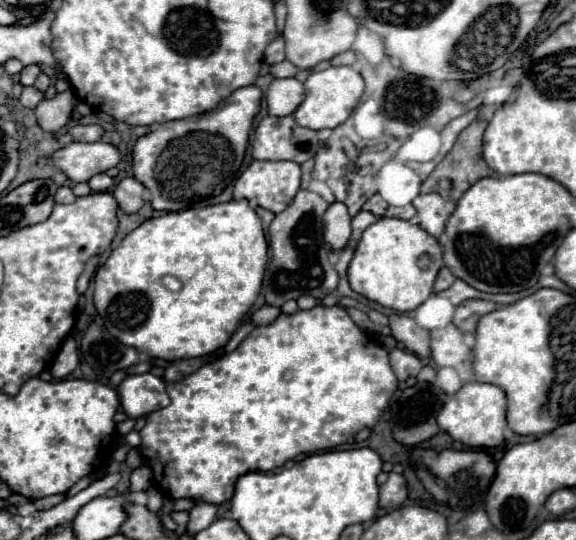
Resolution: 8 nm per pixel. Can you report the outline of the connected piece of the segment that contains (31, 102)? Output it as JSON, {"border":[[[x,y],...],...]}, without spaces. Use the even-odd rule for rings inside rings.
{"border":[[[25,87],[23,93],[21,93],[21,97],[19,97],[21,105],[23,105],[23,107],[29,107],[29,109],[35,109],[41,99],[43,99],[43,93],[37,91],[35,87]]]}

